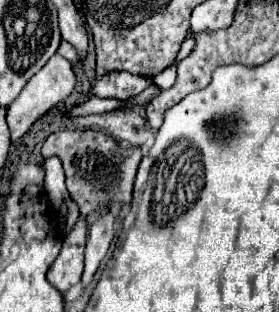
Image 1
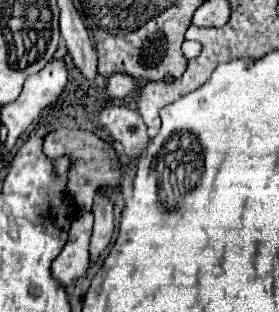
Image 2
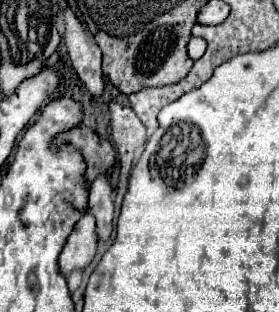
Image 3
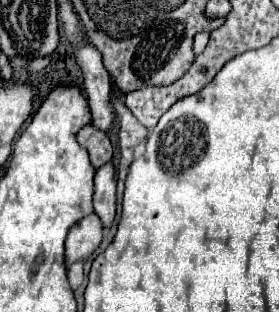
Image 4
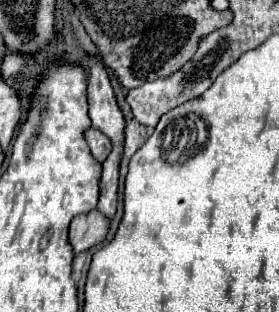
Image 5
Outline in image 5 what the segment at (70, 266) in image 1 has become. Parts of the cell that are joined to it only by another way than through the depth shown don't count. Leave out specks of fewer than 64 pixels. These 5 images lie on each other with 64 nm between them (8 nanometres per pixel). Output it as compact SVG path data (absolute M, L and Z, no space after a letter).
M92 210L88 214L80 214L70 224L70 246L74 254L90 250L106 238L108 220L100 216L100 212Z

